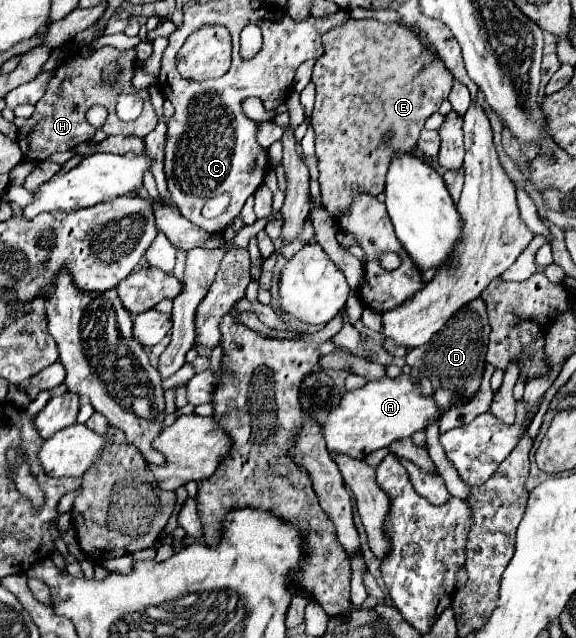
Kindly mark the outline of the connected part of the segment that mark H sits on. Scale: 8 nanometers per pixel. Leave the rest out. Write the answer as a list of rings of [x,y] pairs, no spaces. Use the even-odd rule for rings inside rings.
[[[102,46],[98,50],[94,50],[90,56],[84,56],[80,52],[80,48],[76,48],[70,56],[66,56],[58,68],[54,70],[54,76],[48,80],[46,84],[46,92],[44,96],[36,102],[36,108],[34,108],[34,114],[26,120],[26,124],[18,130],[18,138],[16,142],[20,144],[20,150],[24,152],[26,158],[30,160],[46,160],[48,156],[52,156],[54,152],[66,152],[66,150],[72,150],[74,146],[82,144],[82,142],[88,142],[94,138],[96,134],[96,128],[92,128],[84,114],[90,106],[94,104],[100,104],[100,106],[106,106],[110,116],[106,120],[106,124],[102,126],[102,130],[106,134],[134,134],[134,136],[146,136],[150,130],[154,130],[154,126],[158,124],[158,116],[152,108],[152,102],[148,98],[148,92],[146,90],[136,90],[132,86],[132,78],[134,78],[134,70],[136,70],[136,64],[138,64],[138,58],[136,58],[136,50],[130,48],[130,50],[118,50],[118,48],[112,48],[112,46]],[[110,62],[118,62],[122,66],[122,76],[120,76],[120,82],[118,82],[118,88],[100,88],[100,72],[110,64]],[[118,92],[134,92],[138,94],[142,100],[144,100],[144,110],[142,114],[132,120],[132,122],[124,122],[116,116],[116,96]]]

